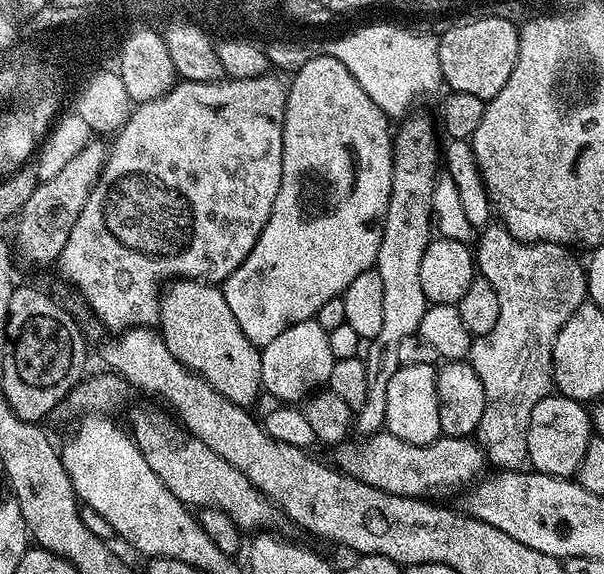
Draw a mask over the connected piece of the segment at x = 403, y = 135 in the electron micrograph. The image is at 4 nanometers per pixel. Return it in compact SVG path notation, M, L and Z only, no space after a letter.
M405 119L396 126L393 133L393 178L391 179L391 195L383 227L383 239L379 243L379 255L375 266L379 279L383 279L383 324L379 335L368 338L367 348L363 353L365 370L367 371L367 395L363 398L363 407L355 410L355 429L361 435L372 435L385 429L387 419L387 383L391 383L391 375L397 370L399 343L403 339L414 336L419 327L419 319L423 319L427 302L423 295L423 286L419 283L419 266L423 263L423 251L427 251L431 240L431 218L433 215L433 187L439 174L439 145L433 134L433 125L429 121L409 121Z

